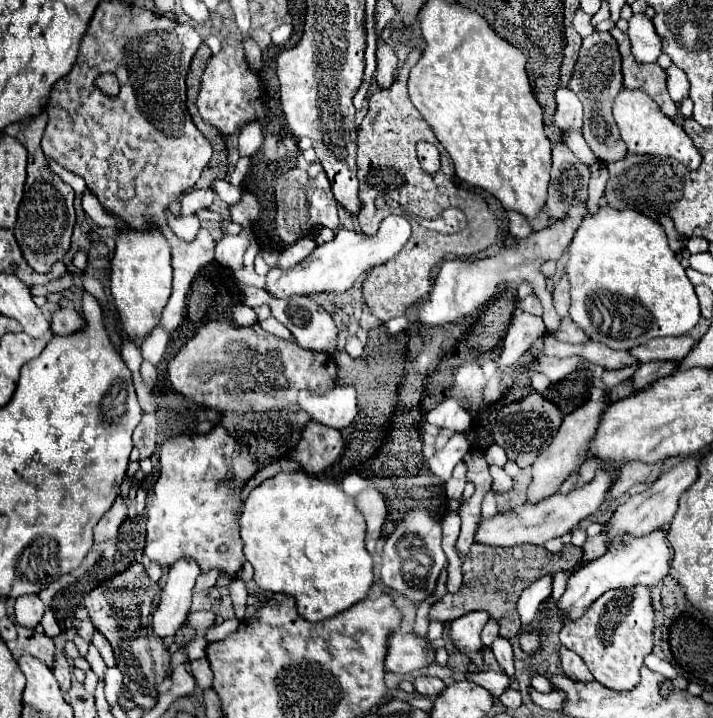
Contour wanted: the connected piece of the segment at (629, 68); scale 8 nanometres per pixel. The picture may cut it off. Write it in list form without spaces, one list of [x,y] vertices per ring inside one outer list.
[[[612,28],[610,34],[618,42],[618,50],[622,54],[622,72],[624,72],[624,86],[632,90],[642,90],[646,92],[668,118],[676,118],[678,108],[674,100],[670,98],[666,90],[666,70],[660,68],[658,64],[640,64],[630,52],[630,40],[628,34],[622,32],[620,28]]]

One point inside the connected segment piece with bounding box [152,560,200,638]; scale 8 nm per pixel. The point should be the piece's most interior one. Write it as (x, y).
(176, 594)

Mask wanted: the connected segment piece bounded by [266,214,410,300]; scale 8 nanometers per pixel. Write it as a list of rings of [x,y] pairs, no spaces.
[[[390,214],[382,220],[380,230],[372,238],[364,238],[364,234],[358,234],[354,230],[338,230],[332,242],[322,244],[314,248],[310,256],[306,256],[302,262],[298,262],[290,270],[270,270],[266,276],[266,292],[272,298],[296,298],[296,296],[312,296],[320,292],[332,292],[342,294],[352,288],[352,284],[360,278],[362,272],[386,262],[388,258],[396,256],[402,246],[410,238],[410,222],[400,214]]]

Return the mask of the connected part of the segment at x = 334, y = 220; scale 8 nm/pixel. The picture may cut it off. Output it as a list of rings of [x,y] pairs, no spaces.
[[[292,168],[276,178],[276,232],[284,244],[294,244],[298,238],[306,236],[314,226],[328,226],[330,230],[338,228],[338,204],[334,200],[330,182],[324,172],[316,178],[310,178],[306,170]]]

